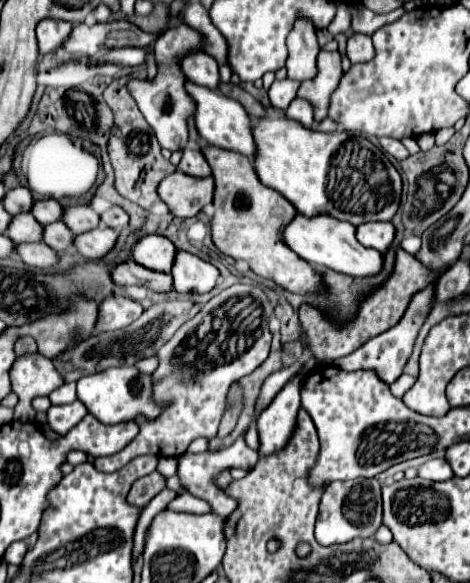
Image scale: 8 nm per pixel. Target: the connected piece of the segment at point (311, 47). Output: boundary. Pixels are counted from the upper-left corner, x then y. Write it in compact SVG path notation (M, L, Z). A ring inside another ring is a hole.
M297 17L289 37L287 37L287 77L305 81L315 75L315 57L319 53L319 43L315 37L315 27L309 19Z

